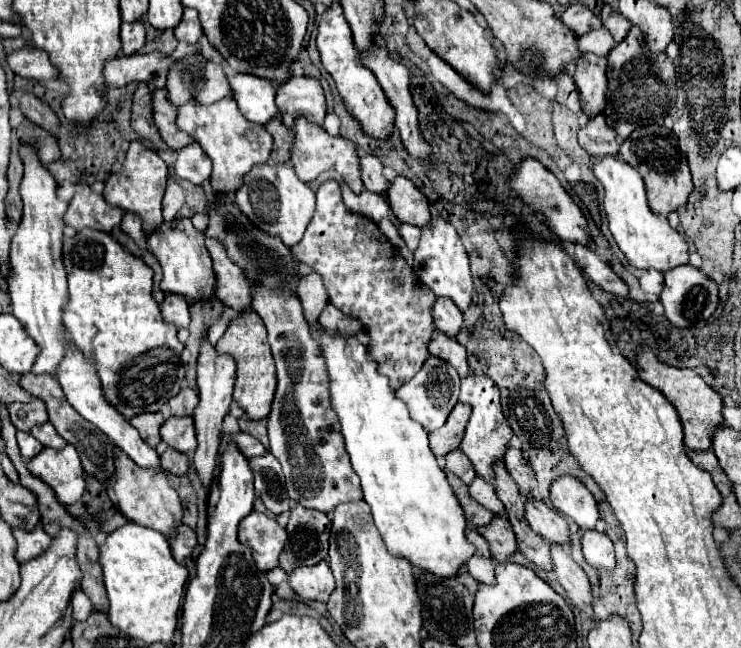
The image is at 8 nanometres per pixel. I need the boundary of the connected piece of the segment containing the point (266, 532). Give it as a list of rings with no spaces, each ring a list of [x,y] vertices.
[[[253,511],[239,523],[239,541],[253,551],[259,571],[277,567],[277,557],[287,541],[285,529],[269,515]]]

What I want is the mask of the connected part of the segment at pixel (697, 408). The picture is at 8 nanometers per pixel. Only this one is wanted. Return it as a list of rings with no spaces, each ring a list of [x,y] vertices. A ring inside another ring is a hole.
[[[643,349],[637,359],[637,371],[639,377],[649,383],[651,387],[659,389],[677,409],[683,429],[685,429],[685,447],[693,451],[707,451],[713,445],[713,433],[723,423],[723,399],[719,393],[715,393],[693,369],[677,369],[667,363],[661,363],[649,349]]]

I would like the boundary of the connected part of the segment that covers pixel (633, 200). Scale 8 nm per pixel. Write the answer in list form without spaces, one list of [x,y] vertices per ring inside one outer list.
[[[608,155],[597,161],[593,171],[595,171],[595,177],[605,187],[605,211],[609,217],[609,229],[613,233],[613,239],[633,267],[657,269],[665,273],[667,269],[685,265],[689,261],[687,241],[679,235],[677,229],[669,225],[667,217],[657,217],[655,213],[651,213],[645,197],[643,179],[635,169],[631,169],[631,165],[627,165],[619,155]]]

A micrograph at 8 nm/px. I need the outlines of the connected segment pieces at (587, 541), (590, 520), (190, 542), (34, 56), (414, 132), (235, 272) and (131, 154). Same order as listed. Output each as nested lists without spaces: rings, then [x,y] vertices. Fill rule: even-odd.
[[[585,531],[583,533],[583,555],[593,567],[601,569],[613,569],[615,567],[615,551],[613,541],[599,531]]]
[[[557,477],[551,483],[551,503],[557,511],[571,517],[581,529],[595,529],[595,523],[599,521],[595,499],[577,477]]]
[[[177,525],[175,527],[175,535],[169,539],[171,549],[173,549],[173,557],[177,563],[183,563],[195,549],[197,545],[197,535],[191,527],[187,525]]]
[[[19,49],[7,55],[7,61],[15,75],[29,77],[29,79],[45,79],[45,81],[57,81],[59,71],[55,71],[55,65],[49,61],[49,53],[43,49]]]
[[[377,43],[373,45],[373,49],[367,49],[367,53],[359,53],[359,55],[361,55],[361,61],[375,73],[375,77],[377,77],[379,85],[383,87],[383,91],[385,91],[389,103],[391,103],[393,109],[397,111],[395,127],[397,127],[399,133],[401,133],[401,139],[403,139],[405,149],[407,149],[413,157],[421,159],[421,161],[429,159],[429,157],[431,157],[431,147],[423,141],[423,137],[421,137],[421,133],[419,133],[419,125],[417,125],[417,109],[415,109],[413,99],[411,99],[411,93],[409,93],[409,75],[411,75],[409,69],[407,69],[405,65],[401,65],[399,61],[391,59],[389,53],[387,53],[387,49],[381,47],[381,45],[377,45]]]
[[[205,239],[205,247],[211,253],[213,269],[215,269],[215,295],[223,301],[223,305],[245,311],[251,307],[251,285],[243,277],[243,271],[223,253],[223,245],[219,241]]]
[[[131,141],[131,147],[125,155],[121,169],[117,173],[111,173],[111,177],[107,179],[103,197],[107,199],[109,205],[137,213],[143,221],[145,231],[149,233],[153,227],[163,223],[161,199],[165,193],[165,183],[167,183],[167,163],[153,149],[147,149],[141,141]]]

